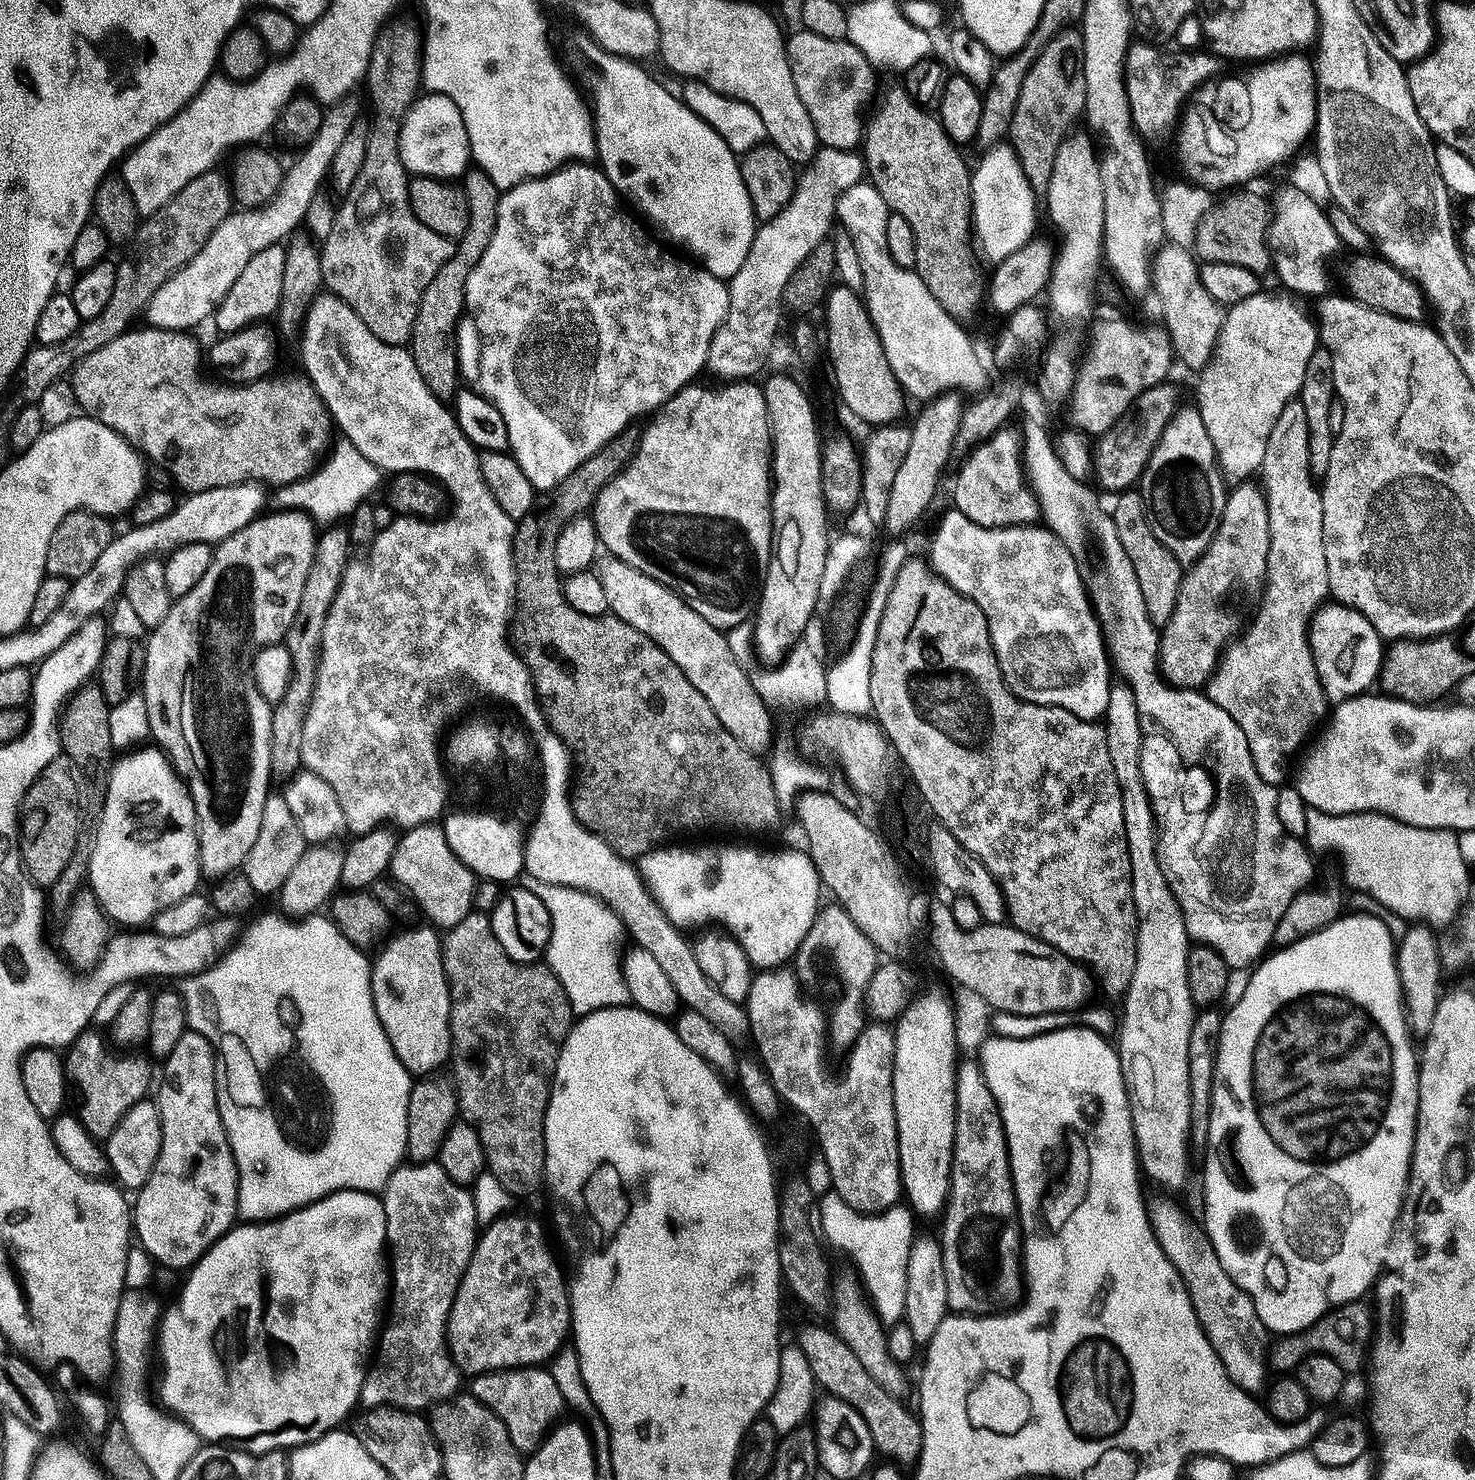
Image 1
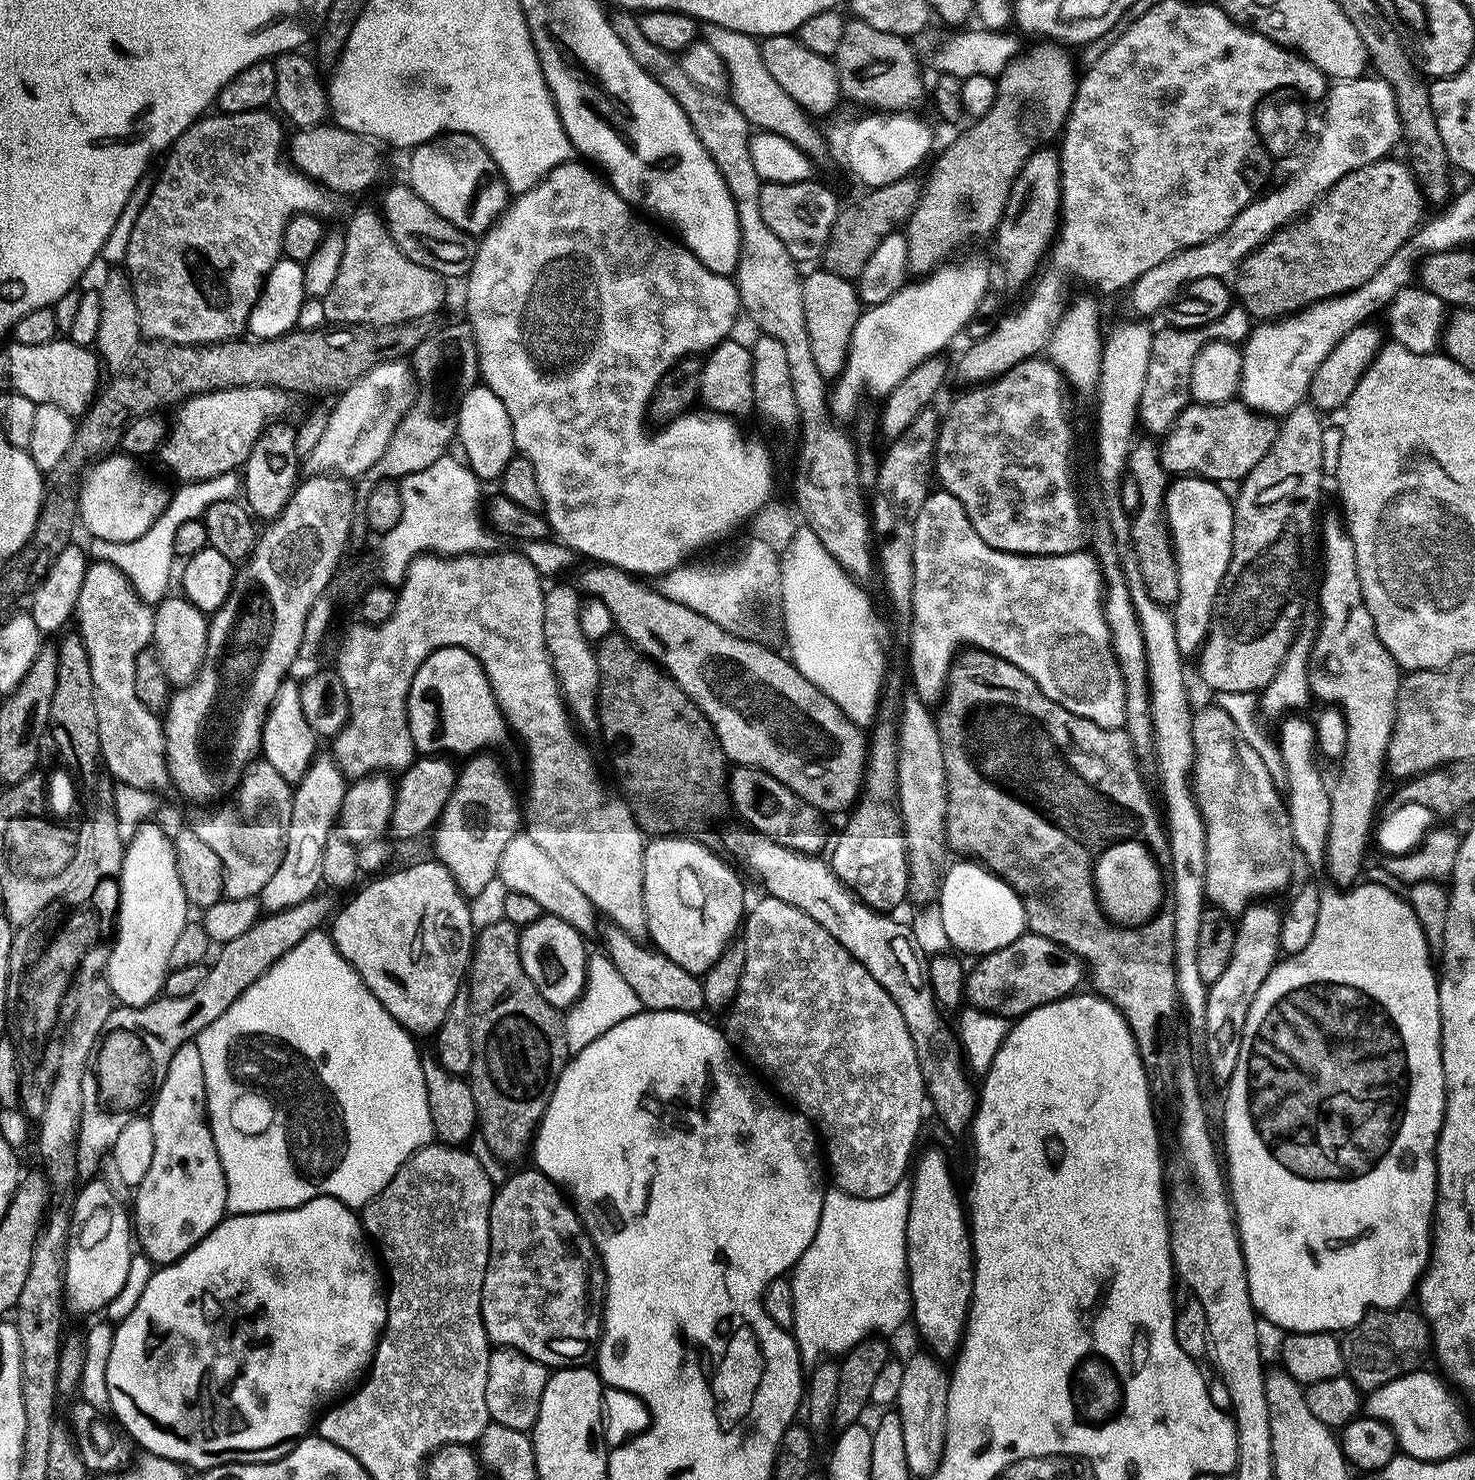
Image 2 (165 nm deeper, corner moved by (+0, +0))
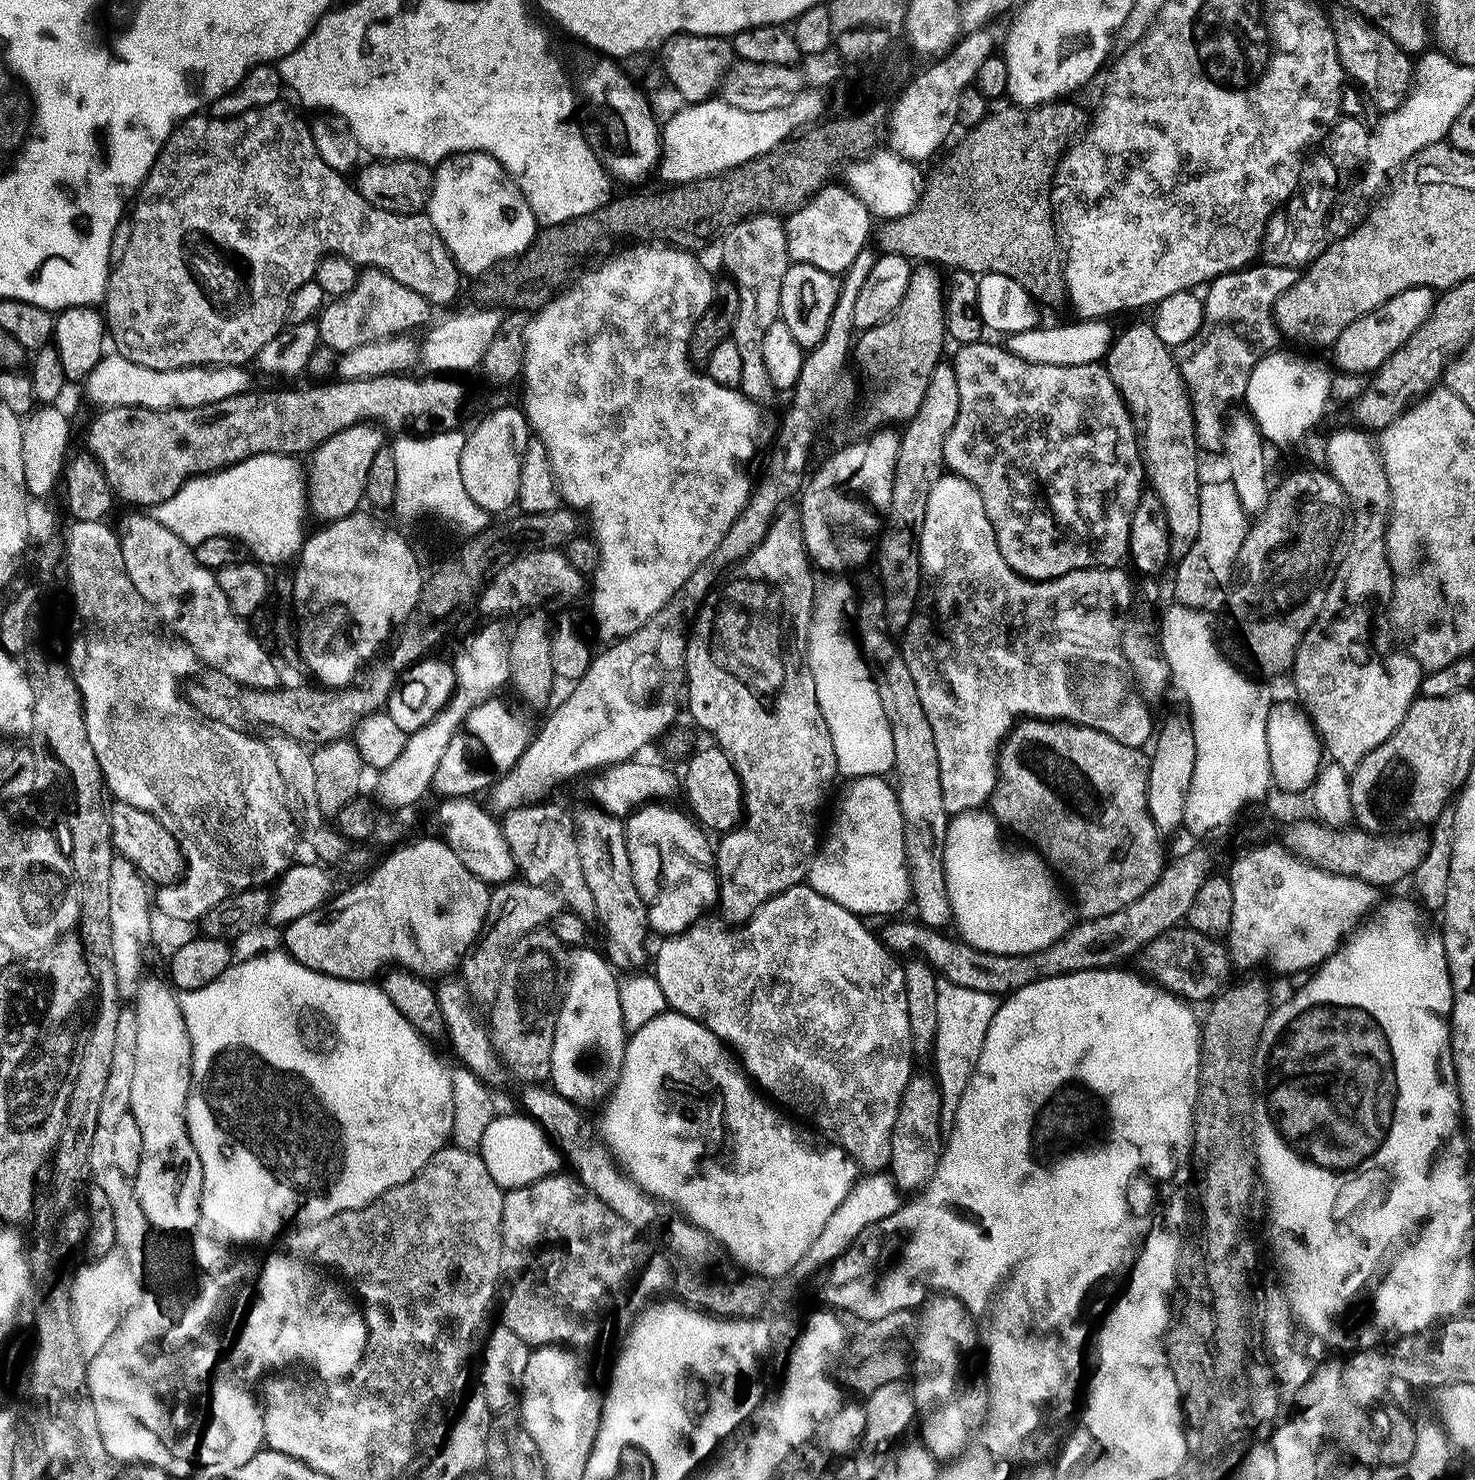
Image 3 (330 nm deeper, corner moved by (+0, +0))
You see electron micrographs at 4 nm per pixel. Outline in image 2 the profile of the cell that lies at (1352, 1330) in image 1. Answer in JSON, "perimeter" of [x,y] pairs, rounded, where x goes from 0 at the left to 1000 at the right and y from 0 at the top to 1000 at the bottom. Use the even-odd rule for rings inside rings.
{"perimeter":[[[953,882],[942,886],[931,886],[919,897],[915,898],[911,903],[911,923],[913,929],[922,939],[923,941],[929,942],[934,940],[937,936],[945,934],[957,927],[963,926],[965,920],[972,913],[971,899],[968,897],[968,893],[965,891],[962,886]]]}

